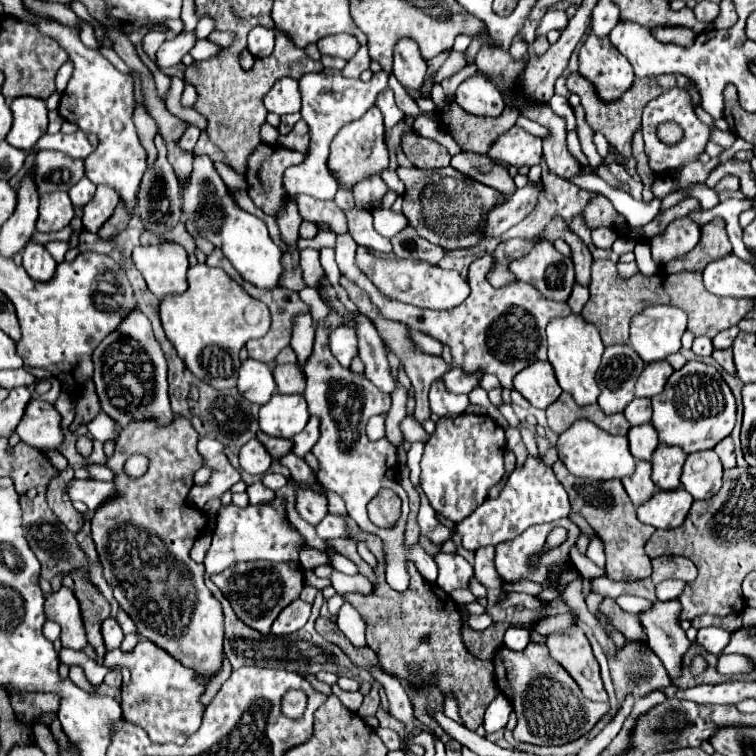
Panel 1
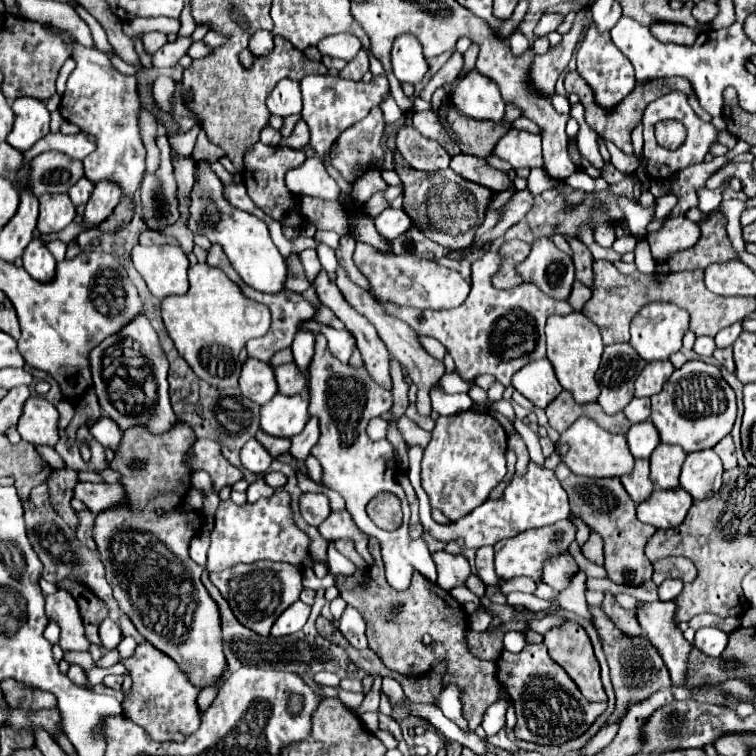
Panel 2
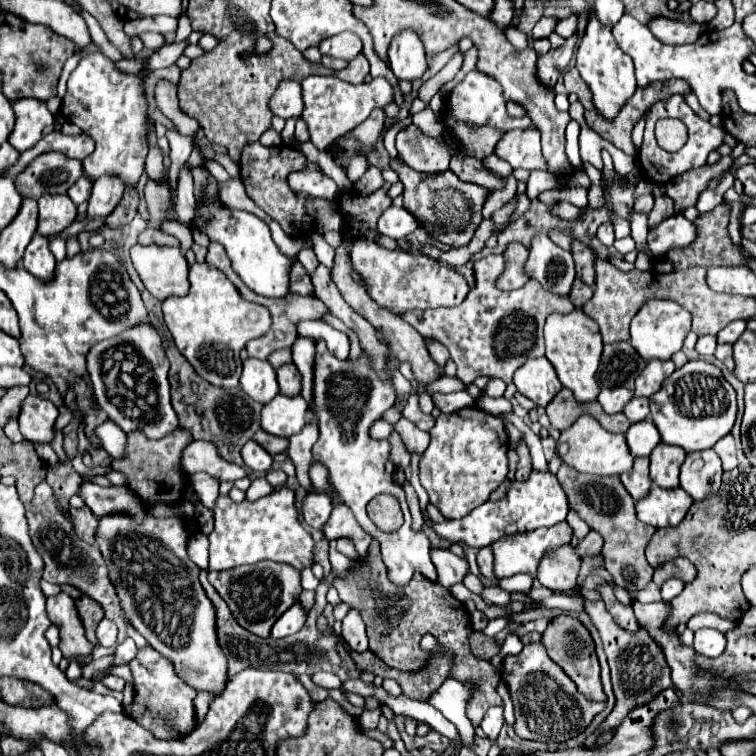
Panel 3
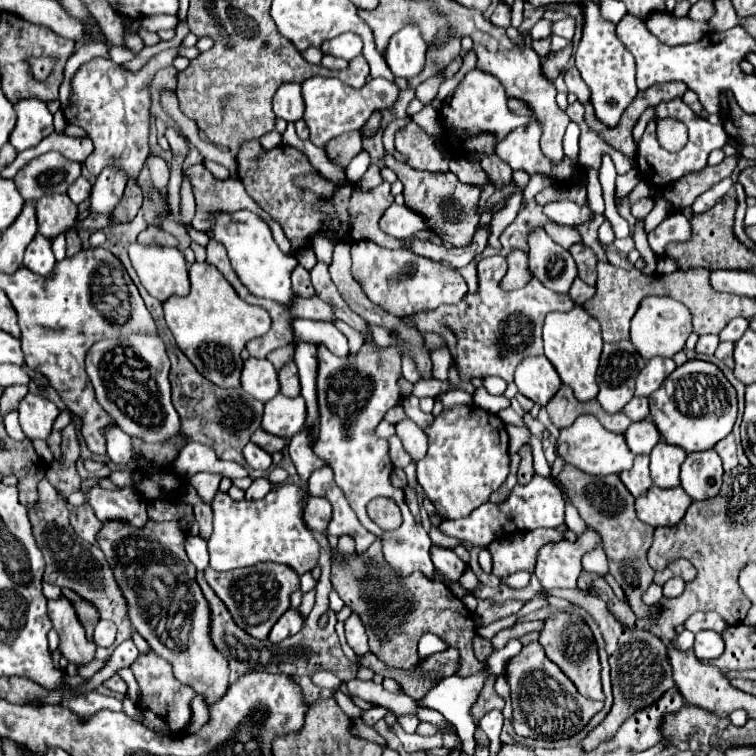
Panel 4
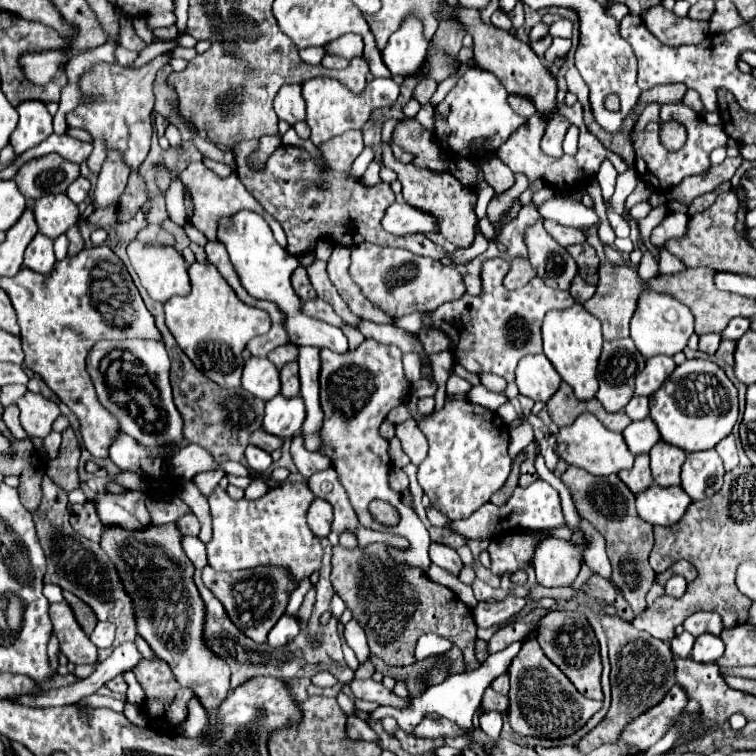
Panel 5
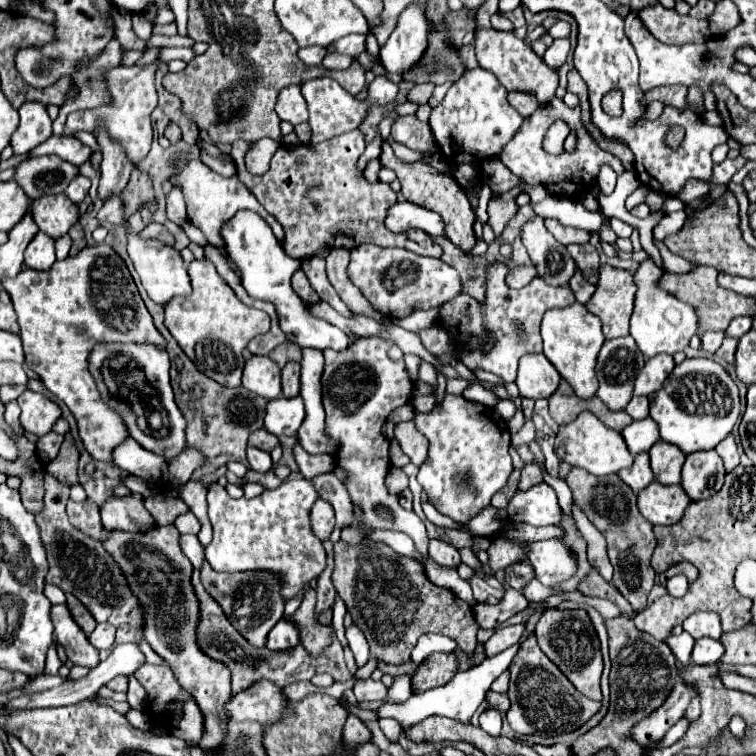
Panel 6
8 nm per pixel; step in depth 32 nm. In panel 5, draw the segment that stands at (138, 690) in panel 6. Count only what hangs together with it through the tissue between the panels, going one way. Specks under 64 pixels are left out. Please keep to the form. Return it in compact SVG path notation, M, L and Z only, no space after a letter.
M132 671L124 673L123 676L128 684L126 692L127 701L137 707L140 707L145 700L145 694L142 687L136 680L136 677Z

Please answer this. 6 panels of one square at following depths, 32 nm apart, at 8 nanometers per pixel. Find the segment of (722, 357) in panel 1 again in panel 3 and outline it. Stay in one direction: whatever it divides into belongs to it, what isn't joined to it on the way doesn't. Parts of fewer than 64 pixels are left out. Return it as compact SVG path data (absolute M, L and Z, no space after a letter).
M718 344L714 356L716 356L720 362L724 362L724 364L728 366L728 370L734 368L734 360L732 360L732 344Z

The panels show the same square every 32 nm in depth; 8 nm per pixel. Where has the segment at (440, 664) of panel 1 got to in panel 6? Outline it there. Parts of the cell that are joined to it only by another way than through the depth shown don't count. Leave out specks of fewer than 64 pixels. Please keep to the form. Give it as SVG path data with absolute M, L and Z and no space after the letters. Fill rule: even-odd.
M338 540L334 544L334 554L334 586L346 602L354 624L364 632L370 652L378 660L386 664L408 662L418 638L428 632L450 636L462 650L468 654L474 652L478 624L472 606L448 588L432 584L418 562L400 556L388 544L372 540L362 540L356 546ZM488 692L486 698L488 698L490 704L492 704L494 708L498 708L500 712L506 712L506 710L510 708L510 700L508 700L508 696L502 696L502 694L496 694L496 692Z

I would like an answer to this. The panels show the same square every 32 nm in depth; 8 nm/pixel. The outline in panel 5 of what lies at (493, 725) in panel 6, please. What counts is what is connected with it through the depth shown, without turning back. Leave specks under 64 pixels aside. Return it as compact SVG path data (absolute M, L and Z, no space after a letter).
M492 710L492 712L484 712L480 716L480 728L490 736L490 738L498 738L500 730L502 730L502 714Z

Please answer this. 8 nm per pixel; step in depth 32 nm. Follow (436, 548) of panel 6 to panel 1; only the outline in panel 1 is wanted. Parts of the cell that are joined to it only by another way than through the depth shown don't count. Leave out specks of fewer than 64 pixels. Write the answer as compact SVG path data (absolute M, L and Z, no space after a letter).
M438 552L434 556L434 562L438 564L438 580L436 580L436 584L446 594L450 594L456 588L468 588L468 582L474 576L474 570L462 556Z

